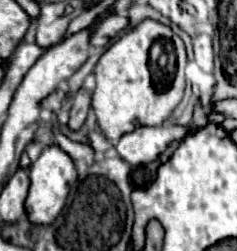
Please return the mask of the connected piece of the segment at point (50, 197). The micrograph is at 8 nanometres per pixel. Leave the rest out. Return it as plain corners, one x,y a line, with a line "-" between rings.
52,144
42,150
36,162
30,164
28,176
30,176
30,192
26,198
26,214
34,224
50,224
66,204
70,186
76,180
74,160
58,144

